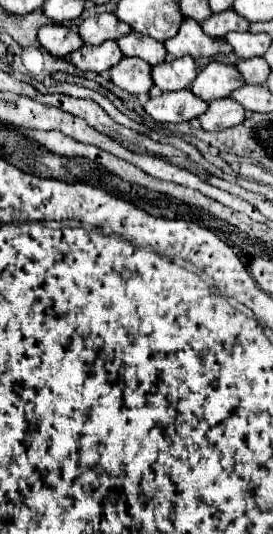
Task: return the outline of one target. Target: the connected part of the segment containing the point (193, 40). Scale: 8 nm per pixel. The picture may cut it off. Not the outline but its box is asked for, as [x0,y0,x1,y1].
[164,20,232,58]

